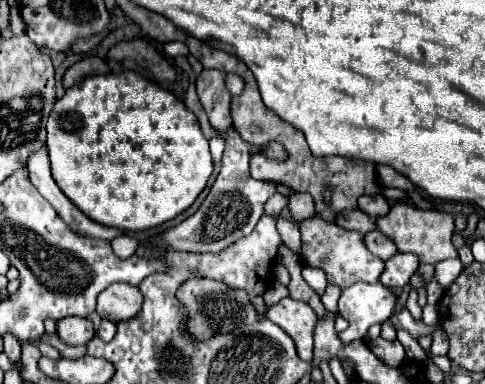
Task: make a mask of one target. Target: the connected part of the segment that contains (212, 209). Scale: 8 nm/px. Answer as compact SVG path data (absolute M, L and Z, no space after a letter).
M234 127L224 133L224 141L226 141L226 149L222 157L222 169L208 197L204 199L204 203L192 217L188 217L180 225L164 233L162 241L168 247L180 249L180 251L192 251L192 253L218 253L226 249L228 245L232 245L234 241L238 241L240 237L246 237L252 233L254 225L264 215L262 211L264 203L276 193L274 183L256 181L250 177L248 159L254 153L254 147L244 143Z

